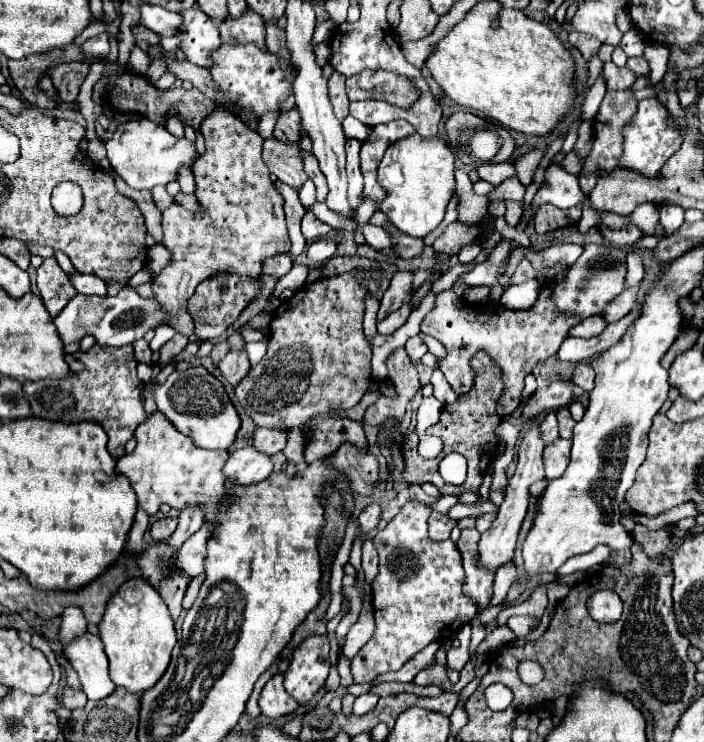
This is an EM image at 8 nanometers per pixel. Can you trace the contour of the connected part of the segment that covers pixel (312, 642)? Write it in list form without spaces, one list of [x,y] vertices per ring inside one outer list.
[[[312,636],[304,640],[284,672],[284,688],[298,702],[308,704],[324,686],[330,672],[328,636]]]

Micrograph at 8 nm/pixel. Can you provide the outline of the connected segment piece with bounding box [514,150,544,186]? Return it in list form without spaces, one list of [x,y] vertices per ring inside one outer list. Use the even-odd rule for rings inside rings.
[[[532,150],[532,152],[528,152],[528,154],[520,156],[520,158],[514,162],[516,172],[518,172],[518,180],[520,180],[524,186],[528,186],[528,184],[532,182],[534,170],[538,168],[538,164],[540,164],[542,156],[544,156],[544,152],[542,152],[542,150]]]

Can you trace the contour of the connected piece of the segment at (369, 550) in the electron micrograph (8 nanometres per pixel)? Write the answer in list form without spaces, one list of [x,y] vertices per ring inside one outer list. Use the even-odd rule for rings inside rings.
[[[370,540],[364,542],[362,546],[362,568],[366,572],[366,582],[374,582],[376,574],[378,574],[378,556],[376,556],[376,548]]]

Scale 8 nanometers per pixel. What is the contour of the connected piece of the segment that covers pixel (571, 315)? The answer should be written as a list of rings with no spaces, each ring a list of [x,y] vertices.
[[[586,244],[582,256],[568,268],[566,278],[562,282],[554,282],[554,280],[546,282],[540,288],[540,296],[538,296],[536,304],[530,310],[508,310],[508,308],[504,308],[498,302],[490,302],[490,304],[484,302],[484,304],[478,304],[478,306],[470,308],[470,304],[466,300],[458,298],[454,290],[444,290],[444,292],[436,294],[434,308],[424,316],[422,332],[434,336],[436,340],[440,340],[444,344],[444,348],[448,350],[446,358],[440,360],[438,364],[440,364],[440,370],[444,372],[446,380],[452,384],[452,388],[458,394],[466,394],[472,388],[474,382],[470,378],[470,360],[474,358],[476,352],[484,350],[492,358],[492,362],[500,368],[500,372],[502,372],[504,390],[502,390],[502,396],[497,402],[497,412],[502,417],[509,416],[520,404],[520,394],[522,394],[522,388],[524,388],[524,378],[532,372],[532,368],[538,362],[544,362],[546,358],[556,356],[560,344],[566,340],[568,330],[574,324],[582,322],[588,316],[600,314],[604,310],[604,306],[614,296],[618,296],[624,290],[624,276],[626,276],[626,250],[618,250],[618,248],[612,248],[612,246]]]

